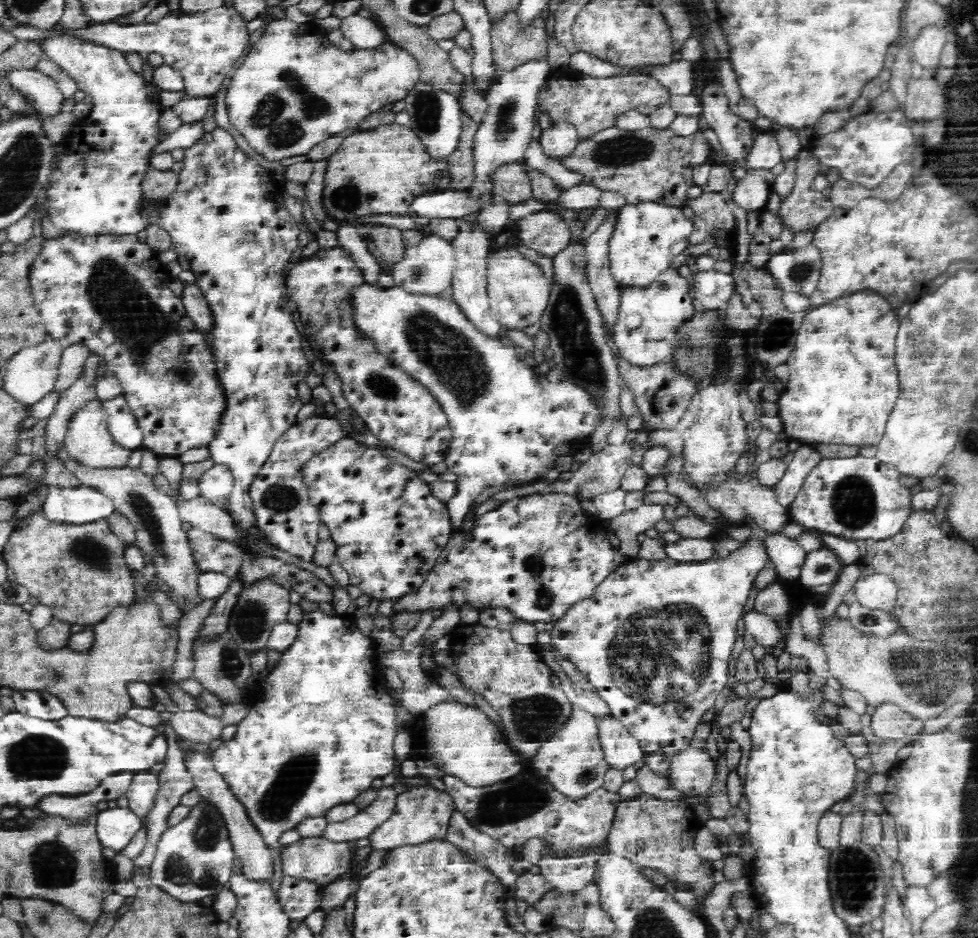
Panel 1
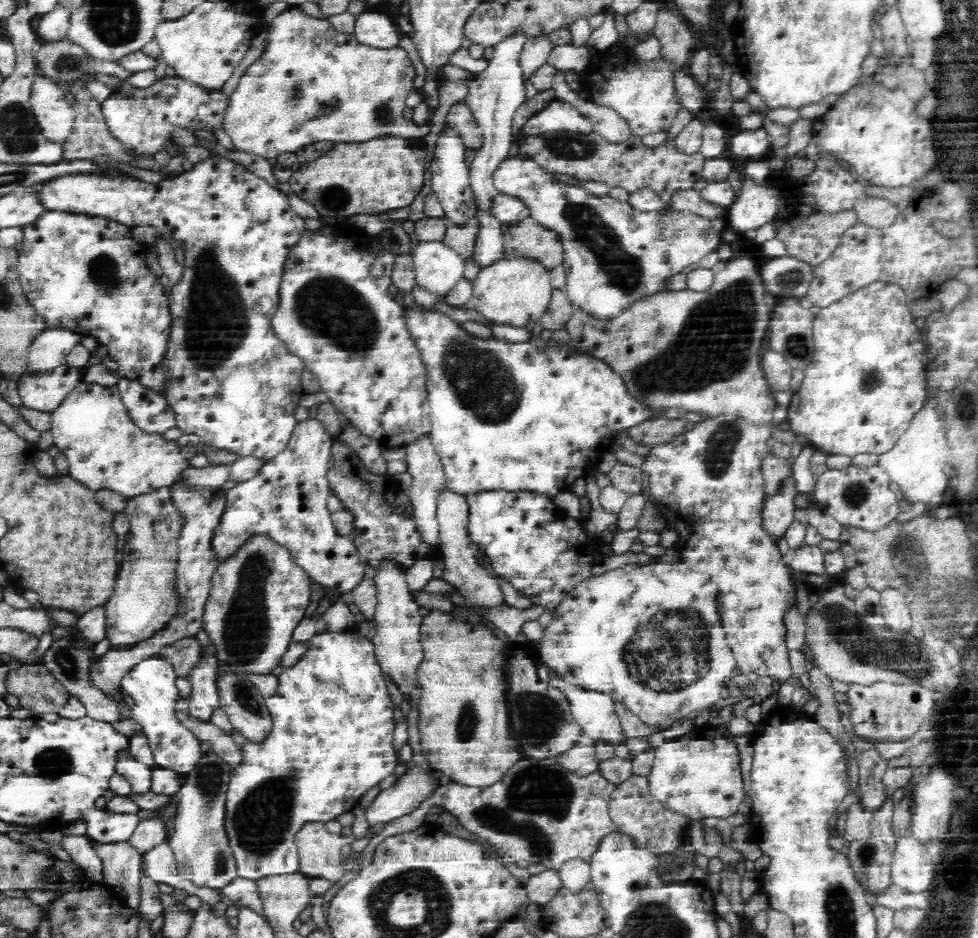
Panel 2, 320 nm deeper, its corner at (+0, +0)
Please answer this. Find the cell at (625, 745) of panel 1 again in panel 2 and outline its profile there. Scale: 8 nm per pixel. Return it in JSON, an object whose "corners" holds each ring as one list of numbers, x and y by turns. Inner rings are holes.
{"corners":[[551,671,548,683,566,693,572,716,581,726,584,741,614,747,626,744,628,738,622,730,611,696,565,684]]}

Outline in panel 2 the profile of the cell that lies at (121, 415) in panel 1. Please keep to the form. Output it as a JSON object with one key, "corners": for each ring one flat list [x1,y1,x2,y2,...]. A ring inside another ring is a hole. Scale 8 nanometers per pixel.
{"corners":[[120,379,118,382,122,403,132,425,146,434,164,434,176,427,176,414,166,399,148,391,138,382]]}

